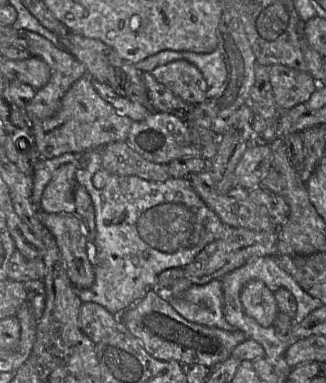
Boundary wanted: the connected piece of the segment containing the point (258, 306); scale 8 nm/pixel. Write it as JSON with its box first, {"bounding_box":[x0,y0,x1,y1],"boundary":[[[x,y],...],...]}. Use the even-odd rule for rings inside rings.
{"bounding_box":[240,280,279,327],"boundary":[[[251,280],[240,293],[245,313],[263,327],[273,325],[279,310],[275,293],[262,281]]]}

